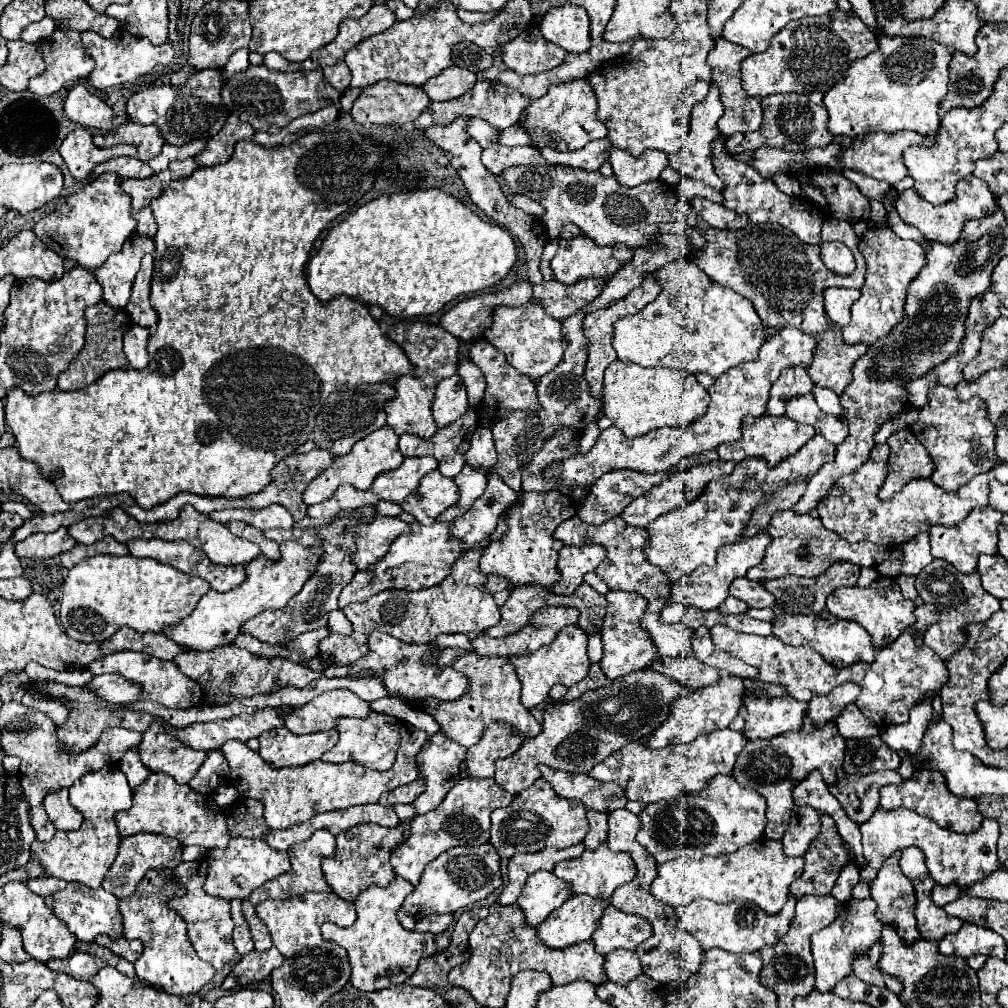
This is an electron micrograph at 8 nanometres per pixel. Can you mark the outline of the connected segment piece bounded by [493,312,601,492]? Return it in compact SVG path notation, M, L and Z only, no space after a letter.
M577 312L561 322L561 334L567 340L567 350L563 354L561 364L553 368L549 374L541 376L541 380L535 382L537 388L537 398L541 408L533 412L533 416L525 416L525 412L509 412L505 414L497 424L493 424L493 440L495 440L495 450L497 450L497 464L493 472L497 472L509 488L515 492L521 490L521 472L533 460L533 456L541 450L541 444L557 428L577 428L585 430L589 424L597 422L601 414L601 404L593 400L593 394L589 392L589 384L585 384L585 360L587 360L587 344L583 334L583 312Z

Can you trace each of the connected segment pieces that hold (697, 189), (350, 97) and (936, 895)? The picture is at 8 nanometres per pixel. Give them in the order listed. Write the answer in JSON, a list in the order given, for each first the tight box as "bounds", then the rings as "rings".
[{"bounds":[679,180,723,202],"rings":[[[681,180],[679,184],[679,192],[691,200],[695,196],[701,196],[701,198],[707,198],[707,200],[713,200],[713,202],[721,202],[723,200],[723,194],[721,192],[713,192],[713,188],[705,188],[701,184],[701,180]]]},{"bounds":[340,89,359,112],"rings":[[[347,89],[342,93],[340,98],[340,107],[342,112],[349,112],[353,106],[354,101],[359,96],[359,89]]]},{"bounds":[933,884,963,906],"rings":[[[935,884],[933,888],[933,902],[937,906],[943,906],[945,902],[953,902],[957,896],[961,896],[963,888],[957,888],[957,884],[951,884],[951,886],[941,886],[941,884]]]}]

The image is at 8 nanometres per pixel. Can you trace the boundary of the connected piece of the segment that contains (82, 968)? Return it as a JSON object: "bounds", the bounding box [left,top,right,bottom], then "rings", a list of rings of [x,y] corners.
{"bounds":[57,942,141,982],"rings":[[[77,942],[71,950],[71,954],[65,958],[67,960],[67,970],[57,970],[57,972],[67,972],[69,976],[73,976],[75,980],[85,980],[91,982],[91,978],[103,968],[103,966],[113,966],[119,972],[125,972],[131,980],[141,982],[139,976],[135,976],[135,968],[129,960],[115,956],[113,952],[109,952],[107,948],[99,946],[99,944],[83,944]]]}

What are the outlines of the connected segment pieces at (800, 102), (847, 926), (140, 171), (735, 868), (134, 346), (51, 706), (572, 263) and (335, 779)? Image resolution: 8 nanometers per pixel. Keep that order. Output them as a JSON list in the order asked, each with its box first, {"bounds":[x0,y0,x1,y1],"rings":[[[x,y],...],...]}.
[{"bounds":[725,94,833,154],"rings":[[[773,94],[761,100],[763,106],[763,124],[757,132],[751,134],[733,134],[727,138],[725,146],[731,154],[745,150],[757,150],[761,146],[781,148],[785,152],[803,152],[813,146],[829,146],[833,136],[827,130],[827,112],[823,106],[813,104],[807,94]]]},{"bounds":[811,900,883,992],"rings":[[[849,900],[833,924],[811,936],[811,950],[815,958],[815,990],[831,992],[833,986],[851,972],[851,960],[857,954],[865,954],[881,936],[883,922],[875,916],[877,904],[867,900]]]},{"bounds":[95,158,153,178],"rings":[[[111,158],[109,162],[103,162],[95,168],[95,174],[103,174],[103,172],[115,172],[121,178],[149,178],[153,174],[153,170],[149,168],[149,164],[141,162],[139,158]]]},{"bounds":[651,840,803,914],"rings":[[[755,840],[745,848],[725,856],[705,856],[697,860],[671,860],[657,866],[657,878],[651,884],[651,894],[669,904],[671,908],[687,906],[691,900],[707,898],[713,902],[733,902],[751,900],[759,904],[765,912],[777,914],[785,900],[789,886],[801,876],[803,858],[787,858],[781,850],[781,842],[775,840]]]},{"bounds":[123,324,149,370],"rings":[[[133,324],[133,326],[125,332],[125,336],[123,336],[123,352],[125,352],[131,368],[141,370],[141,368],[147,366],[147,362],[149,362],[147,350],[145,350],[147,340],[149,340],[149,330],[143,328],[143,326]]]},{"bounds":[21,692,67,726],"rings":[[[27,692],[21,700],[25,706],[33,708],[33,710],[41,710],[45,712],[57,726],[63,726],[67,722],[67,706],[61,700],[55,700],[47,694],[39,694],[39,692]]]},{"bounds":[551,236,633,284],"rings":[[[589,236],[561,238],[559,250],[551,260],[555,280],[563,284],[575,284],[581,278],[613,276],[627,260],[633,258],[633,250],[617,250],[615,246],[599,246]]]},{"bounds":[221,728,427,830],"rings":[[[403,728],[401,732],[403,732],[403,738],[399,744],[397,760],[385,772],[363,768],[361,764],[355,764],[355,762],[329,764],[323,760],[309,762],[303,768],[279,768],[277,770],[277,768],[271,768],[265,760],[261,760],[261,756],[255,750],[247,748],[245,742],[241,740],[229,740],[229,744],[221,746],[221,752],[229,762],[229,770],[231,770],[229,778],[231,778],[231,784],[239,790],[239,794],[261,800],[265,806],[263,816],[269,828],[285,830],[321,812],[343,810],[343,808],[351,808],[357,804],[377,802],[383,792],[389,792],[397,786],[413,782],[417,778],[415,756],[427,742],[427,732],[417,730],[417,728]]]}]

